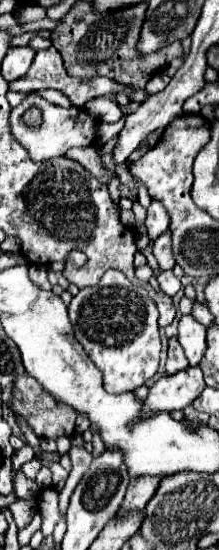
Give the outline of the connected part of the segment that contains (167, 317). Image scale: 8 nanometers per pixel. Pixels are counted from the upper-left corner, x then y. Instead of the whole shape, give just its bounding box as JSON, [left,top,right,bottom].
[145,284,177,328]

